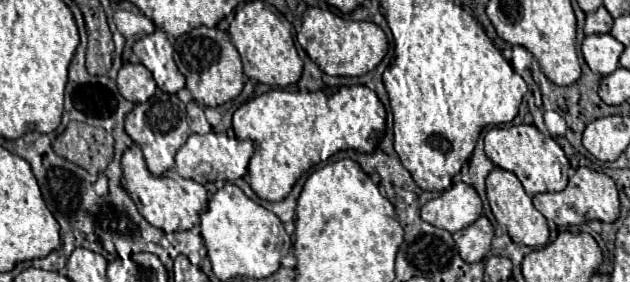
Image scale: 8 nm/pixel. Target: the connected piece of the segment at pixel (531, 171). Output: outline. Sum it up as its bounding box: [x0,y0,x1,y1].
[484,123,571,197]

